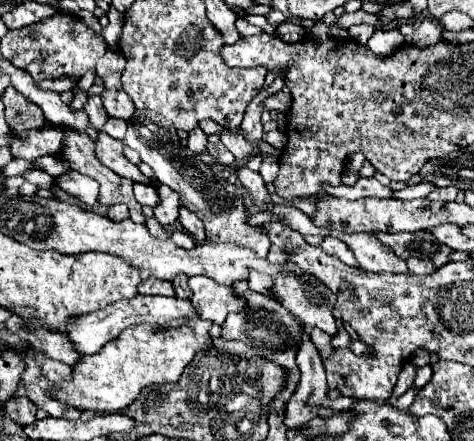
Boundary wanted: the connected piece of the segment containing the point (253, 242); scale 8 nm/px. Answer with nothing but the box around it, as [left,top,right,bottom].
[123,110,269,258]

